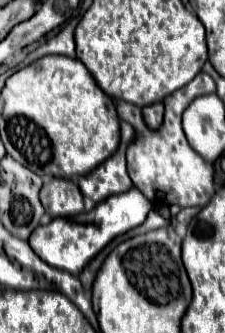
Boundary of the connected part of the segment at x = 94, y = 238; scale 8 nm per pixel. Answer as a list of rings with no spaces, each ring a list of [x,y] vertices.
[[[131,187],[129,191],[121,195],[111,195],[109,203],[97,203],[91,211],[83,211],[75,217],[59,217],[53,219],[49,225],[39,225],[33,235],[29,237],[31,249],[37,253],[39,259],[49,263],[51,267],[57,267],[61,271],[79,275],[81,269],[117,235],[127,233],[133,227],[139,227],[145,219],[147,213],[153,209],[153,203],[137,191],[137,187]]]

